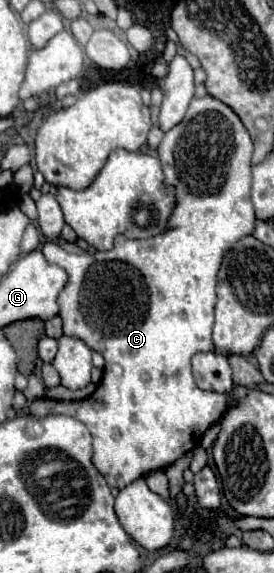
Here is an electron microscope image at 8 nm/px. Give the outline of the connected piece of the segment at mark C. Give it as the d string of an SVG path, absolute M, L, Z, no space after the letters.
M205 95L201 99L193 99L185 119L175 125L171 131L165 133L157 155L161 159L163 171L165 171L165 183L175 187L175 195L177 195L177 203L173 209L173 215L169 217L169 223L187 223L181 227L171 227L167 231L163 231L161 235L153 235L149 239L125 239L123 235L117 235L115 239L115 247L111 251L97 251L93 255L83 253L83 255L73 255L63 251L57 243L45 243L43 245L43 255L45 259L49 259L49 263L57 263L59 267L63 267L69 275L67 285L63 287L61 295L57 297L59 303L59 317L63 319L63 331L69 337L79 337L83 339L91 349L101 351L105 357L105 369L103 369L103 379L97 385L95 393L83 401L53 401L53 399L37 399L29 405L31 415L35 417L47 417L47 415L69 415L79 419L81 423L85 423L85 427L89 427L89 433L93 435L93 465L97 467L97 471L105 477L105 481L109 483L109 487L117 487L123 489L129 483L149 475L151 471L157 471L161 467L169 467L173 461L177 461L181 455L185 455L187 451L191 451L193 447L199 445L199 437L217 421L221 421L221 417L225 415L227 407L229 407L229 397L221 395L221 393L205 393L195 385L195 379L191 375L191 357L193 353L199 351L211 351L213 349L213 339L211 339L211 331L213 331L213 307L215 307L215 285L217 285L217 273L219 273L219 265L221 259L225 255L225 251L237 243L237 239L249 235L253 231L255 225L255 213L253 213L253 205L251 205L251 197L249 197L249 187L251 187L251 153L253 153L253 143L251 137L247 133L247 129L243 127L241 119L221 101L213 99L211 95Z

